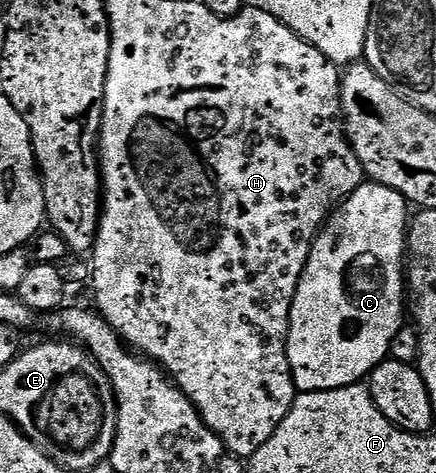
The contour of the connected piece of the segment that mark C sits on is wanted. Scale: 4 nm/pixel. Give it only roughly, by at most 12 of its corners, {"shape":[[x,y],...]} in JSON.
{"shape":[[364,182],[290,311],[298,392],[365,381],[404,327],[408,201]]}

